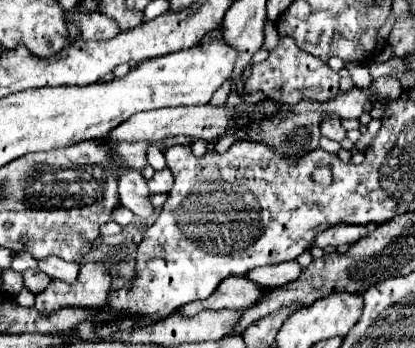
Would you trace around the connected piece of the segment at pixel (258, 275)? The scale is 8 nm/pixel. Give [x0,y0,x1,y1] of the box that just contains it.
[250,261,304,287]

